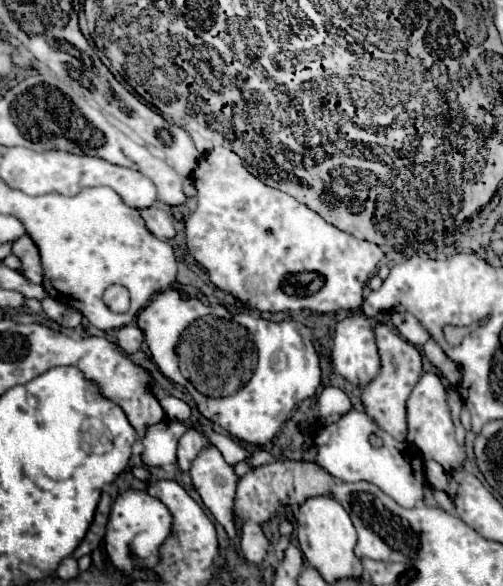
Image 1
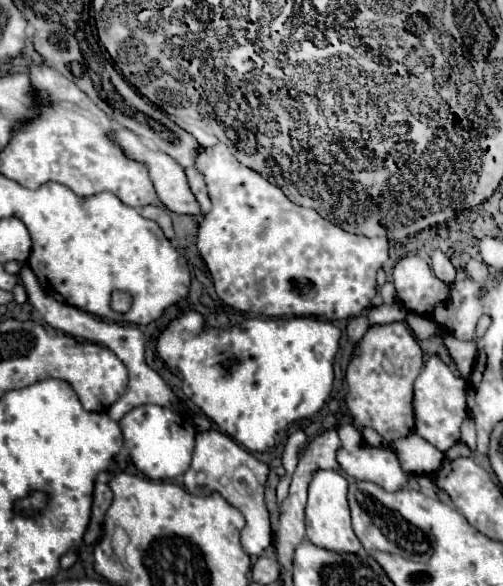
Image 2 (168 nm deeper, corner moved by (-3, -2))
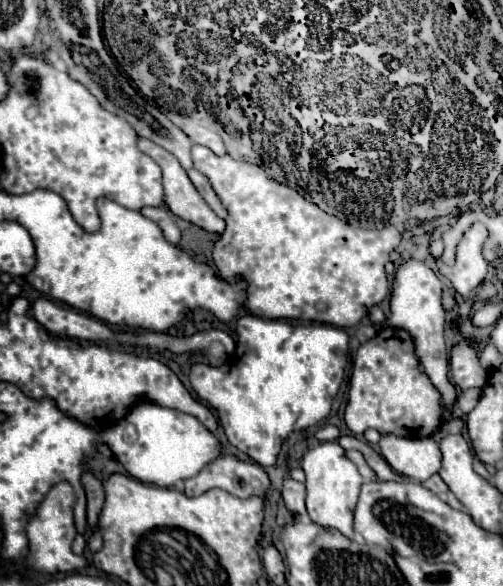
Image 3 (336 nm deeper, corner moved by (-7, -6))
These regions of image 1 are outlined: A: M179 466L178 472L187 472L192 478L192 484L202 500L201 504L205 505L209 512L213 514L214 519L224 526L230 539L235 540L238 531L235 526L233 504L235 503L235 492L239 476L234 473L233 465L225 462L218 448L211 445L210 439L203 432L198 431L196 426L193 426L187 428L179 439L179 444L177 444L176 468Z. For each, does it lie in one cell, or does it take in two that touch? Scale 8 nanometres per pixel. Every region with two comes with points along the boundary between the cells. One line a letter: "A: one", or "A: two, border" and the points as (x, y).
A: two, border (210, 445), (207, 444), (197, 454), (188, 468), (189, 472)

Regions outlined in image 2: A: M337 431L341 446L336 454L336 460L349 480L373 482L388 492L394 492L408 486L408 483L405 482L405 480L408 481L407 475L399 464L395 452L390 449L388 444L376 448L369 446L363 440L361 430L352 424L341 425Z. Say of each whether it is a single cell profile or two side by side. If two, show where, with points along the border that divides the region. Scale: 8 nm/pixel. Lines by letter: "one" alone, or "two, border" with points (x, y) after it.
A: one

